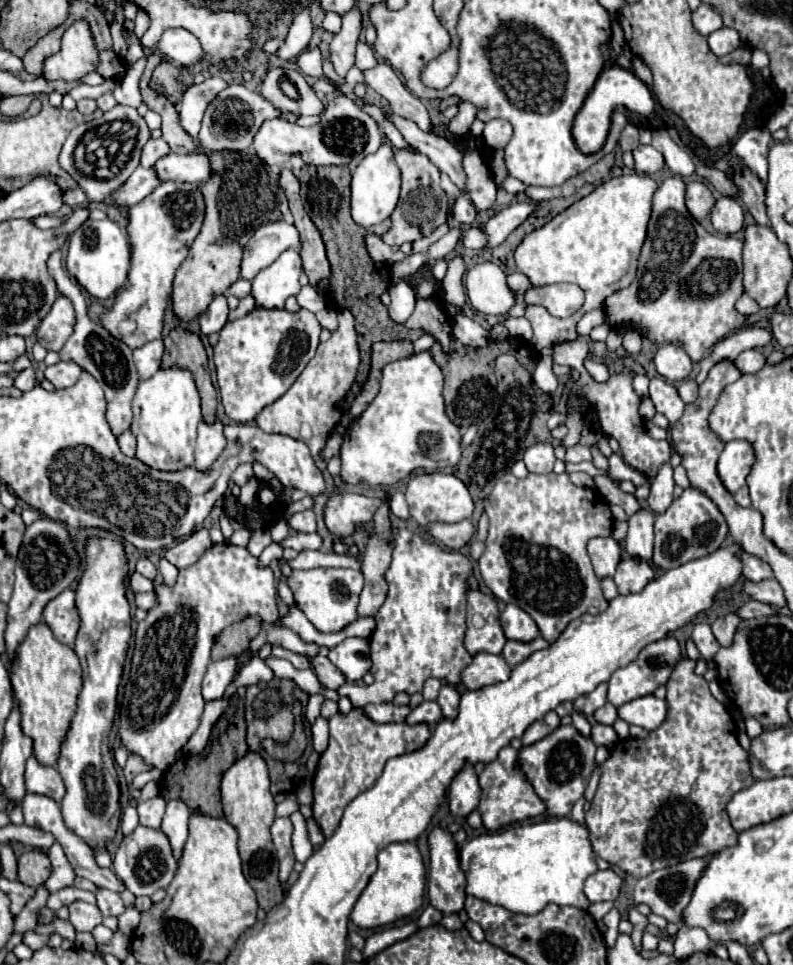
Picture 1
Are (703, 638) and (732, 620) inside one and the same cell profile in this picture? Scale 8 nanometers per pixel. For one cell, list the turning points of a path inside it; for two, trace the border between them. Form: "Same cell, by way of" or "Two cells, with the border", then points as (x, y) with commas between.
Two cells, with the border (710, 622), (712, 632), (714, 633), (714, 636), (716, 637), (716, 640), (718, 640), (718, 642), (720, 643), (721, 647)

